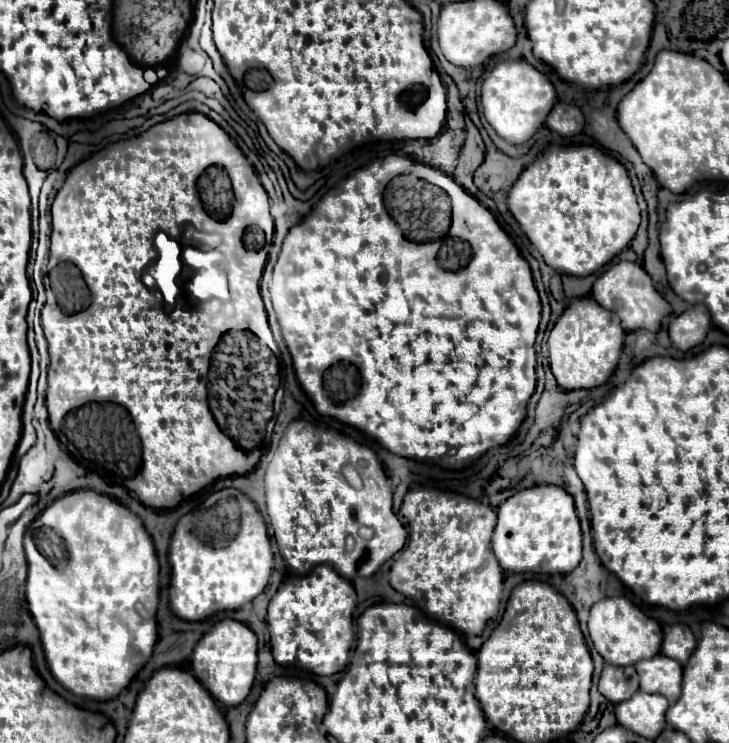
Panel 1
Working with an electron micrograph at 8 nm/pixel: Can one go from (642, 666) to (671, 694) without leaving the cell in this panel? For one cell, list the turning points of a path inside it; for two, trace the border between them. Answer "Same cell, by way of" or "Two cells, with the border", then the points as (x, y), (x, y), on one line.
Same cell, by way of (652, 669), (665, 685)

